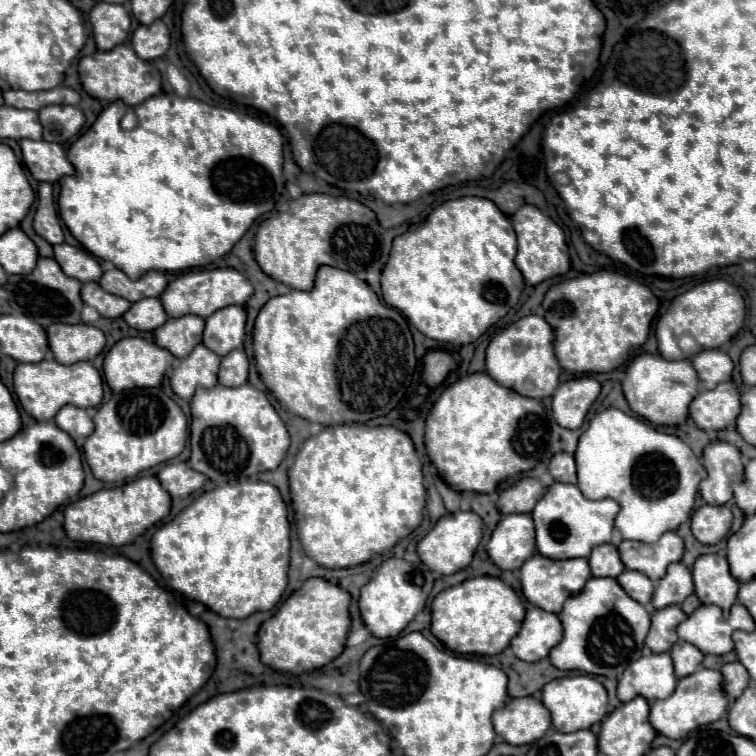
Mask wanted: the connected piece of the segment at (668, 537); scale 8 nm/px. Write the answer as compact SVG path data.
M666 532L656 544L622 540L618 552L626 568L638 570L652 582L658 582L666 574L668 564L680 562L684 554L684 542L676 532Z

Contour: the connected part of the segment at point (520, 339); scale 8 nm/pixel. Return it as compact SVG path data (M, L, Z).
M524 316L518 322L510 324L506 330L496 334L486 348L486 372L504 388L520 392L528 398L548 398L558 386L560 364L552 348L552 328L542 316Z

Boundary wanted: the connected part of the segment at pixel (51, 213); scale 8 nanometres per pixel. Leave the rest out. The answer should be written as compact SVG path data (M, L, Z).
M42 182L38 188L38 208L34 214L34 230L38 236L42 236L50 244L64 242L62 226L56 216L56 208L54 208L52 184L48 184L48 182Z

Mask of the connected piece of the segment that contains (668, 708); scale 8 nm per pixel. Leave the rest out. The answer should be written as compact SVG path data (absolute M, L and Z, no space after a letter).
M700 668L692 676L686 676L678 682L674 694L664 700L654 700L650 706L650 724L658 734L668 738L684 738L688 732L698 726L712 724L726 714L728 696L722 692L722 674L718 670Z

